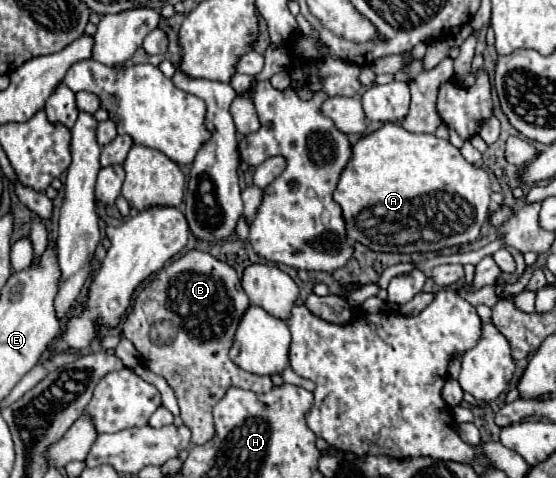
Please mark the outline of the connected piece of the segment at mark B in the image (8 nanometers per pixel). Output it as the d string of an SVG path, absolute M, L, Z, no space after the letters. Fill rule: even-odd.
M190 250L190 252L182 254L178 260L172 260L170 264L166 264L138 292L132 308L124 316L122 334L138 350L142 364L150 372L162 376L174 390L182 420L192 430L192 438L190 438L192 444L204 444L214 436L212 408L230 386L240 386L244 390L252 390L252 392L270 390L272 382L268 376L256 376L256 374L244 372L228 358L228 350L232 348L236 328L238 328L244 312L248 310L248 306L250 306L250 300L248 300L246 292L242 290L240 276L236 274L236 270L232 266L216 260L208 252Z

